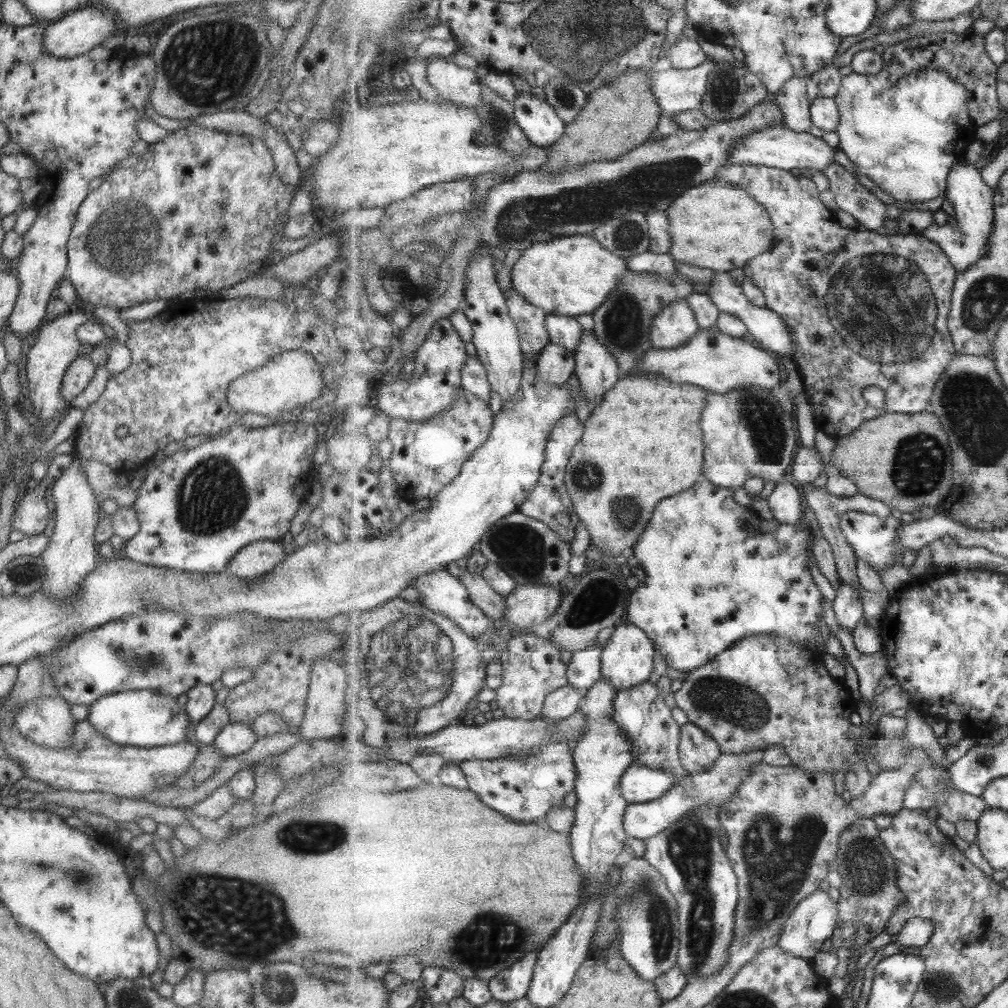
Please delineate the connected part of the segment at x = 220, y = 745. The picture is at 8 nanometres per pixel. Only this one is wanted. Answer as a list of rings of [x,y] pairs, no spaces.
[[[227,723],[217,733],[212,745],[223,756],[235,756],[251,748],[257,738],[250,726],[239,723]]]

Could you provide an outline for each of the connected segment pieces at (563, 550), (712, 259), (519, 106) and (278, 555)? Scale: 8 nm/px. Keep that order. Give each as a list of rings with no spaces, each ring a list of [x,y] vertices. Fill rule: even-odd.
[[[520,511],[497,522],[480,542],[479,553],[490,562],[499,564],[519,585],[555,586],[563,588],[561,582],[569,578],[573,544],[561,540],[557,532],[543,522],[530,518]]]
[[[717,179],[690,188],[667,210],[674,243],[669,254],[677,261],[701,268],[725,271],[744,268],[749,261],[769,252],[774,245],[776,226],[763,204],[748,190]]]
[[[518,93],[514,115],[533,146],[549,147],[560,141],[567,122],[546,100],[530,93]]]
[[[282,540],[252,542],[231,558],[226,573],[242,579],[259,580],[279,562],[283,562],[289,549]]]

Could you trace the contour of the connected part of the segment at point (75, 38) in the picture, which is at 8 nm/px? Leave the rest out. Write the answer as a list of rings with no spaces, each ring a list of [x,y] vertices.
[[[92,3],[65,14],[59,20],[43,23],[41,47],[47,55],[55,58],[73,58],[89,52],[95,46],[99,46],[114,29],[115,18],[107,12],[102,12],[98,5]]]

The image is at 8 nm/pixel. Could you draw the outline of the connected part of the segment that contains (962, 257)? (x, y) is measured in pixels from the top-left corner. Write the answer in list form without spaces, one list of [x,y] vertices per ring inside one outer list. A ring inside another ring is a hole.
[[[965,159],[953,165],[948,176],[948,192],[945,198],[955,205],[955,228],[948,224],[925,228],[921,235],[930,238],[951,259],[958,272],[965,272],[983,255],[986,255],[988,238],[993,232],[994,225],[994,189],[985,184],[981,171]]]

